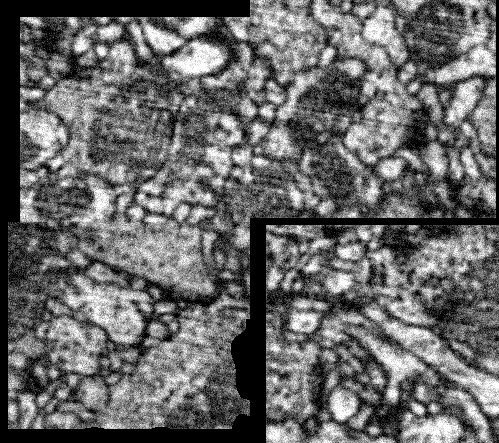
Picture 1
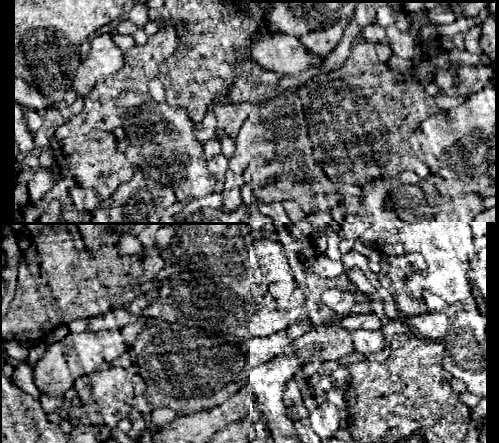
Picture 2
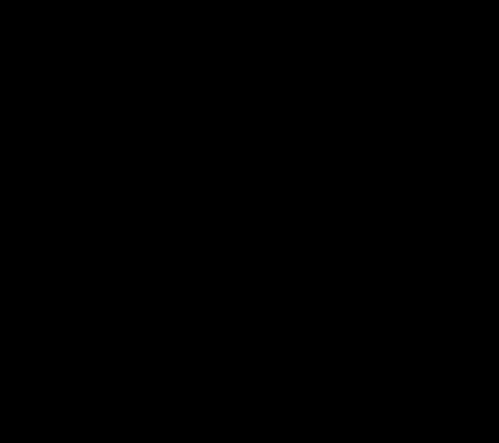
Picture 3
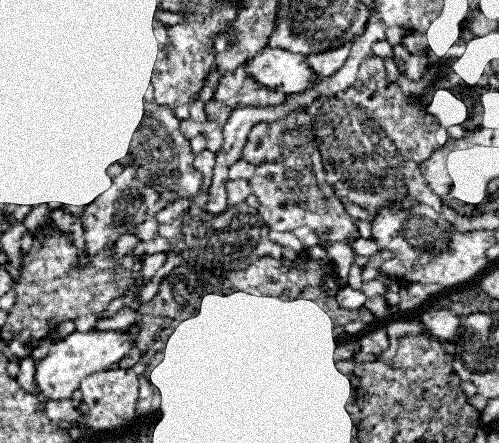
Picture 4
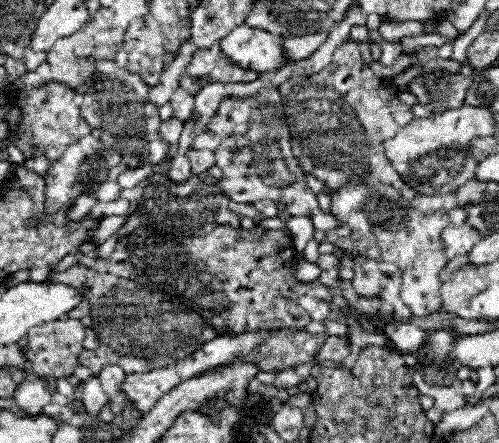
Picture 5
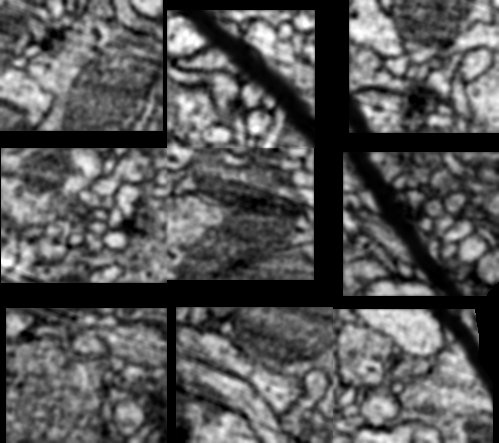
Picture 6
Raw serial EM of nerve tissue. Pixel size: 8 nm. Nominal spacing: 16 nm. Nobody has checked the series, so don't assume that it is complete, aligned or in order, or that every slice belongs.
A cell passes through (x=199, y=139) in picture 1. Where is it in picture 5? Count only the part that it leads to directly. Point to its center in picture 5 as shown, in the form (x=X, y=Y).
(x=258, y=164)

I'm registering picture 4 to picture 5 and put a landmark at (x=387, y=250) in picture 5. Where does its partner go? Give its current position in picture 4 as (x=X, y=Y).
(x=431, y=272)

